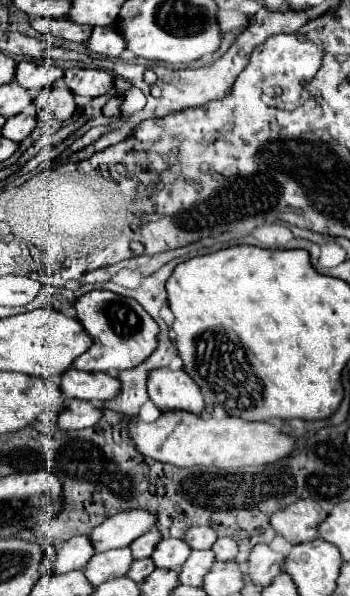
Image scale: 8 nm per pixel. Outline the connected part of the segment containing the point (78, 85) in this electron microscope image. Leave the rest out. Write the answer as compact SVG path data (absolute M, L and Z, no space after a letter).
M73 67L65 71L63 85L71 89L75 95L97 97L97 95L105 95L113 87L113 75L101 69Z

